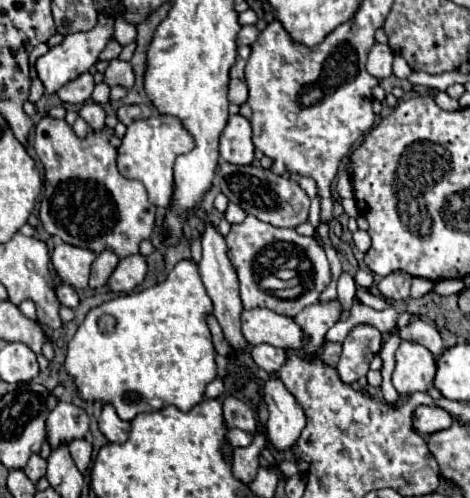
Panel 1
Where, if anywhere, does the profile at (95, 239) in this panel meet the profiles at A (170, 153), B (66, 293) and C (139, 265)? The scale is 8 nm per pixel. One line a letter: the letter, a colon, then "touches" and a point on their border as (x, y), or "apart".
A: touches (134, 179)
B: apart
C: touches (129, 255)

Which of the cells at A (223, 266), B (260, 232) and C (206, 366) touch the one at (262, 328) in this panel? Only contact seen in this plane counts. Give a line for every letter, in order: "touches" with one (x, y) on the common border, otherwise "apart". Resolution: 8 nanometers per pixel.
A: touches (241, 330)
B: touches (271, 310)
C: apart

